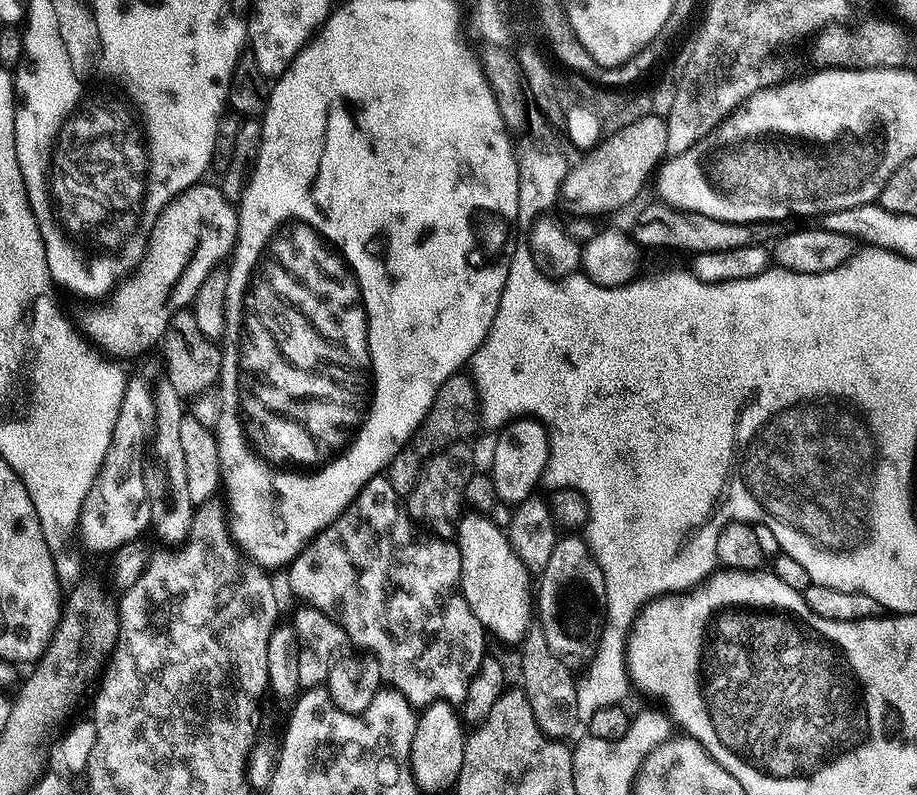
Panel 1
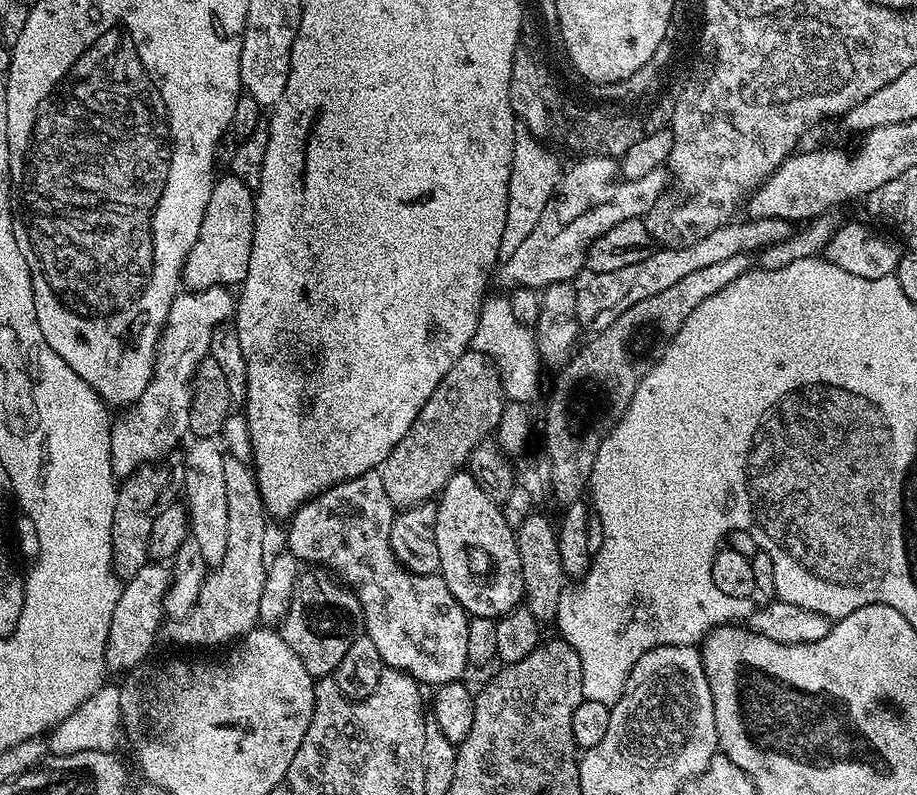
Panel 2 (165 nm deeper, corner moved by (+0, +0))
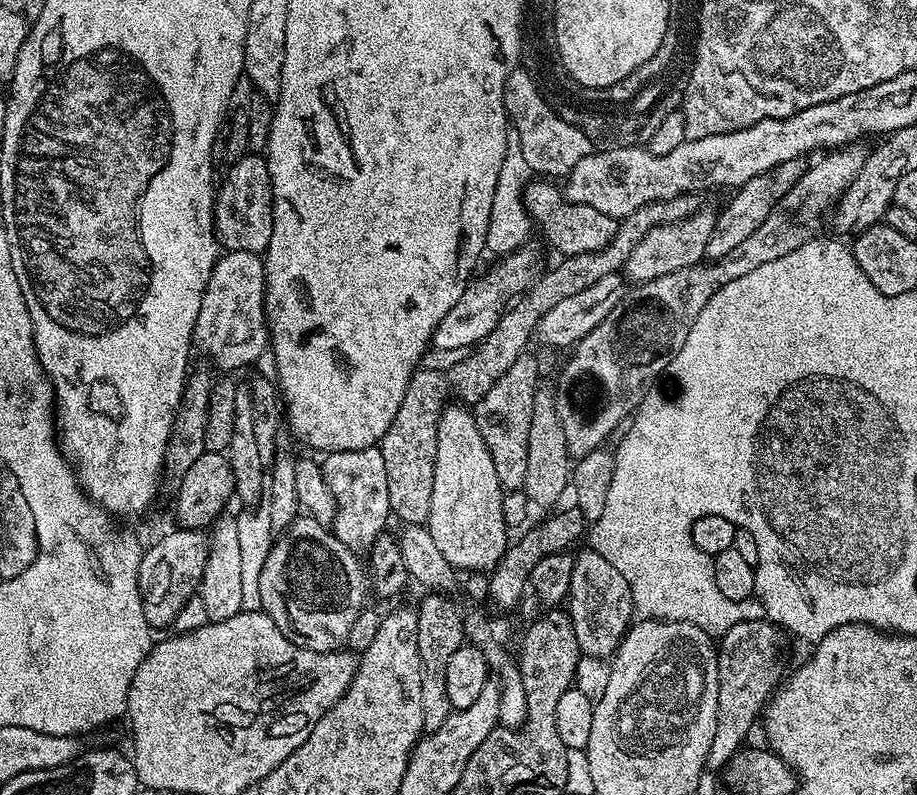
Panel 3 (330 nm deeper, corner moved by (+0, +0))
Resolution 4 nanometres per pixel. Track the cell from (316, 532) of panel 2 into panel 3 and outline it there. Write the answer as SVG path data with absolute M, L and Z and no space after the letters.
M373 446L362 450L342 450L341 452L327 453L319 461L321 472L324 475L326 486L330 488L336 503L336 516L330 525L336 537L343 542L351 552L367 553L372 543L385 531L390 521L390 490L386 486L386 462L382 458L379 447Z

